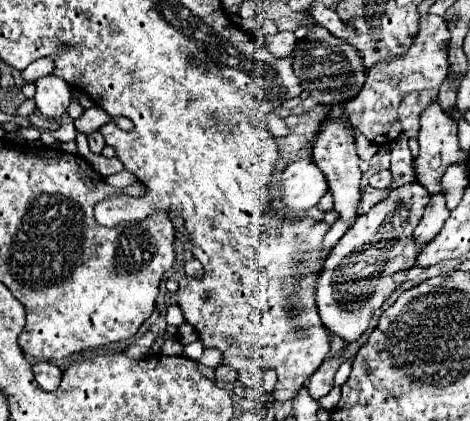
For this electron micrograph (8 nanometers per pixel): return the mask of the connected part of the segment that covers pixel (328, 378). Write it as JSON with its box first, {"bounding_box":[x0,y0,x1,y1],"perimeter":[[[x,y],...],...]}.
{"bounding_box":[308,346,346,400],"perimeter":[[[344,346],[342,350],[338,350],[332,358],[326,358],[326,360],[320,364],[318,372],[314,372],[314,376],[310,378],[310,382],[308,382],[308,390],[310,390],[310,396],[312,396],[314,400],[318,400],[320,396],[328,394],[330,388],[334,386],[332,378],[334,378],[334,374],[336,374],[338,366],[340,366],[342,360],[344,360],[344,358],[342,358],[344,352],[346,352],[346,346]]]}

